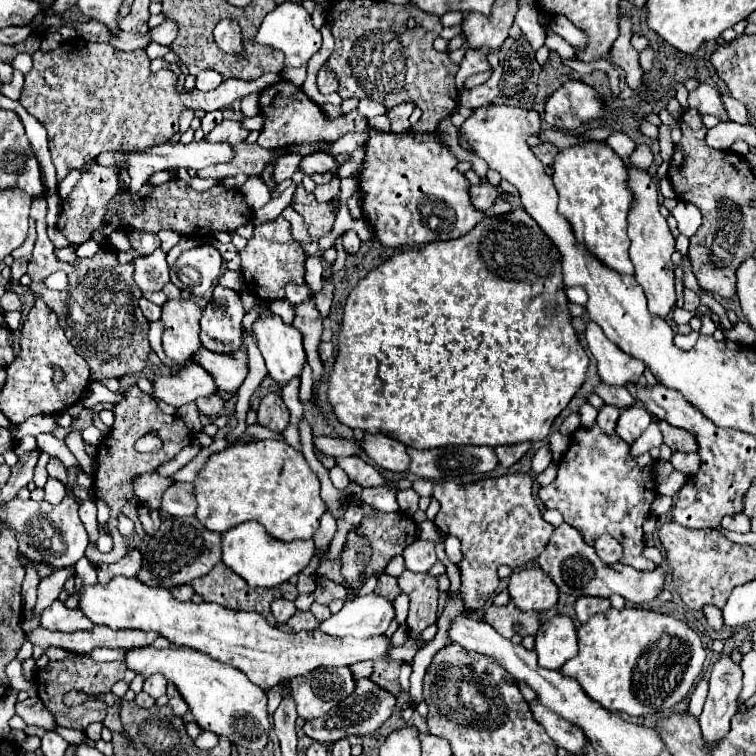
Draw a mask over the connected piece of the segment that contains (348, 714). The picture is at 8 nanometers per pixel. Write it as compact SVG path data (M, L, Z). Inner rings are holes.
M362 677L356 681L354 693L348 695L340 707L334 707L334 711L328 711L324 717L306 721L304 733L320 743L336 743L344 737L364 737L374 733L392 715L394 707L396 707L396 695L378 687L368 677Z

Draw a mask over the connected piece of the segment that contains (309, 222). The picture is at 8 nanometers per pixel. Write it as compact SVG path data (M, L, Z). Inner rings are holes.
M296 189L292 207L304 217L304 225L312 237L310 243L302 243L302 249L308 257L318 257L324 269L330 269L332 263L328 263L322 257L322 249L318 245L318 239L322 235L328 235L332 231L334 219L336 219L336 207L330 203L318 203L314 195L308 195L304 189Z

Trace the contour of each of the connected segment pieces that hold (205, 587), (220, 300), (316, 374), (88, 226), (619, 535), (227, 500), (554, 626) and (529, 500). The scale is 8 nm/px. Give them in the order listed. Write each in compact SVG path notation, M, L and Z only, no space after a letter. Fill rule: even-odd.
M218 563L218 567L214 567L214 571L210 571L210 575L204 575L202 579L194 579L194 583L190 583L198 595L204 597L204 601L212 601L212 603L220 603L224 607L230 607L230 609L244 609L244 611L256 611L260 615L264 615L268 619L270 625L276 625L276 619L270 611L270 603L276 599L276 597L290 597L290 599L296 599L296 587L290 585L290 583L282 583L280 587L272 587L272 589L266 589L266 587L258 587L258 589L252 589L248 583L244 583L234 571L230 571L224 563Z
M218 285L200 319L202 345L216 353L236 351L242 343L242 317L244 307L240 295Z
M308 299L304 303L294 305L294 309L296 309L296 317L294 317L292 325L304 337L304 351L308 357L308 365L312 367L312 377L314 377L314 383L318 385L324 375L324 363L318 353L318 345L320 345L320 337L322 337L322 317L318 315L314 301L308 301Z
M98 163L90 165L88 169L84 169L84 173L82 173L80 181L76 183L76 187L72 189L72 193L62 201L62 215L60 215L56 227L64 233L64 237L72 245L80 245L80 243L92 239L92 233L106 225L104 215L106 215L110 199L118 193L118 189L120 189L120 181L118 181L116 169L108 169Z
M594 425L590 429L580 427L580 429L574 431L570 447L560 461L558 477L550 485L542 487L538 491L538 495L548 509L558 509L564 515L564 521L570 523L572 527L576 527L582 533L586 543L594 545L594 541L598 537L608 533L614 539L618 539L624 547L622 563L632 565L634 569L640 569L640 571L654 571L656 569L656 563L648 561L642 555L642 547L644 547L642 523L650 513L652 501L656 499L654 459L650 455L640 455L638 459L630 459L630 445L626 441L622 441L618 435L606 435L598 425Z
M266 439L256 441L248 445L232 445L224 451L218 451L210 457L206 467L200 471L198 479L194 481L198 511L196 517L200 523L204 523L210 531L228 531L230 527L236 527L244 521L258 521L266 527L266 531L282 541L294 541L294 539L312 539L318 531L320 517L326 513L326 503L320 497L320 481L314 475L314 471L308 467L304 455L296 451L294 447L286 445L284 441Z
M558 613L540 625L536 633L538 665L544 669L560 669L578 653L576 625L572 617Z
M516 471L502 477L486 477L468 485L436 483L434 497L442 505L434 523L446 535L456 535L462 541L462 599L470 611L478 611L496 591L500 565L532 565L554 533L554 527L546 523L540 513L534 497L534 477L530 473Z

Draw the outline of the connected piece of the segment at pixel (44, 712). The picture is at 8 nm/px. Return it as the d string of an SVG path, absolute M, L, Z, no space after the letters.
M38 697L16 703L16 715L20 715L26 721L26 725L38 725L48 731L52 731L56 727L54 717L48 713L48 709L42 705L42 701Z

